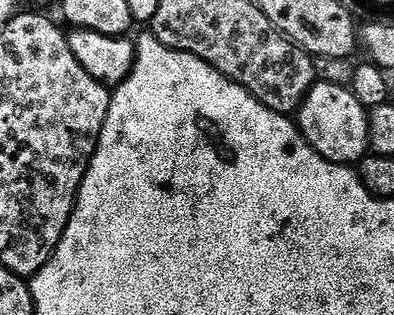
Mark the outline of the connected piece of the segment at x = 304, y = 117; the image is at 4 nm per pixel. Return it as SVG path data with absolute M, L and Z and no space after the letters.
M318 81L297 110L295 124L314 151L336 165L356 166L370 152L369 110L355 99L352 88Z

